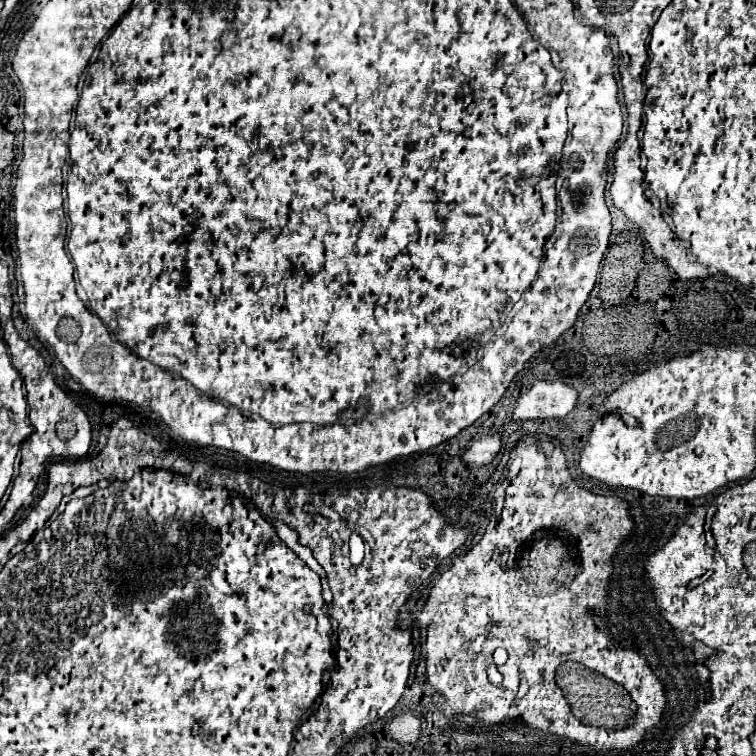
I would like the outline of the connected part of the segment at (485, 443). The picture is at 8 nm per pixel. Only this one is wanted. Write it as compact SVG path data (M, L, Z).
M500 434L498 436L492 436L492 438L474 440L472 446L466 449L462 458L468 459L468 463L472 464L472 466L488 464L498 454L498 450L500 450Z

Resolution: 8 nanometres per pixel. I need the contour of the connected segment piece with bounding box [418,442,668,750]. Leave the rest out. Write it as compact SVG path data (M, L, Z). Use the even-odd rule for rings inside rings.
M526 442L517 445L513 451L522 458L522 468L506 488L504 510L500 518L490 520L478 544L474 544L472 548L464 548L458 552L458 556L454 556L452 568L448 568L434 580L430 596L418 614L418 618L424 620L426 630L428 682L434 684L434 688L438 688L438 692L452 702L454 710L476 720L496 724L504 718L524 718L532 728L544 732L548 730L550 734L564 736L588 748L632 748L642 742L644 736L662 720L664 708L668 704L664 684L660 682L656 668L652 668L642 656L616 658L614 662L598 662L598 644L602 630L592 618L584 616L584 604L590 604L595 608L592 610L602 614L608 608L608 588L612 584L616 550L624 546L634 534L634 520L630 516L628 502L614 496L598 496L590 490L580 488L570 478L562 446L556 446L550 458L542 456L542 450L536 444ZM498 646L506 648L508 659L498 668L503 682L500 686L492 686L486 670L493 664L493 653ZM572 662L580 664L586 670L600 672L602 678L624 686L624 690L628 690L632 698L636 698L640 714L636 714L636 726L632 726L632 730L616 730L616 734L608 734L608 730L592 730L592 726L584 726L584 722L576 722L576 718L572 718L572 710L568 710L568 706L564 706L564 698L560 698L560 694L564 694L564 676L572 670ZM519 678L526 680L530 690L524 698L516 700Z

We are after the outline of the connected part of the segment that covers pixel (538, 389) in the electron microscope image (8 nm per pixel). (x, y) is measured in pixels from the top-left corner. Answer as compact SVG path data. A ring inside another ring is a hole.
M536 382L526 394L518 398L512 418L564 418L578 400L578 392L564 382Z

